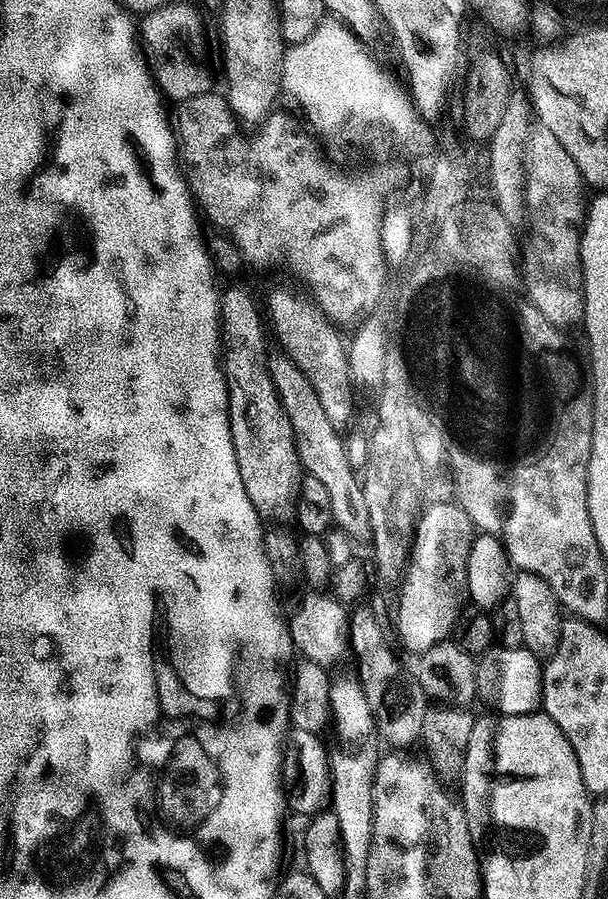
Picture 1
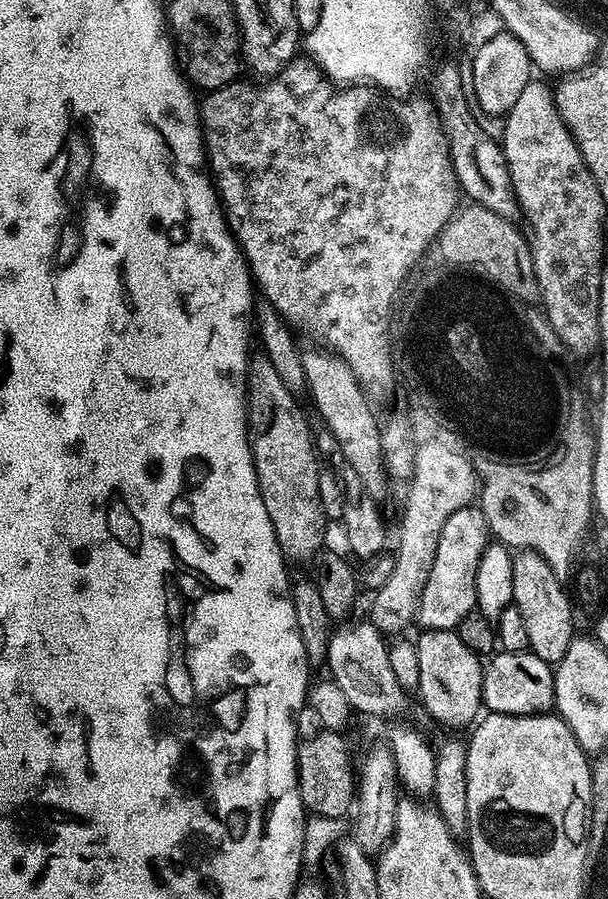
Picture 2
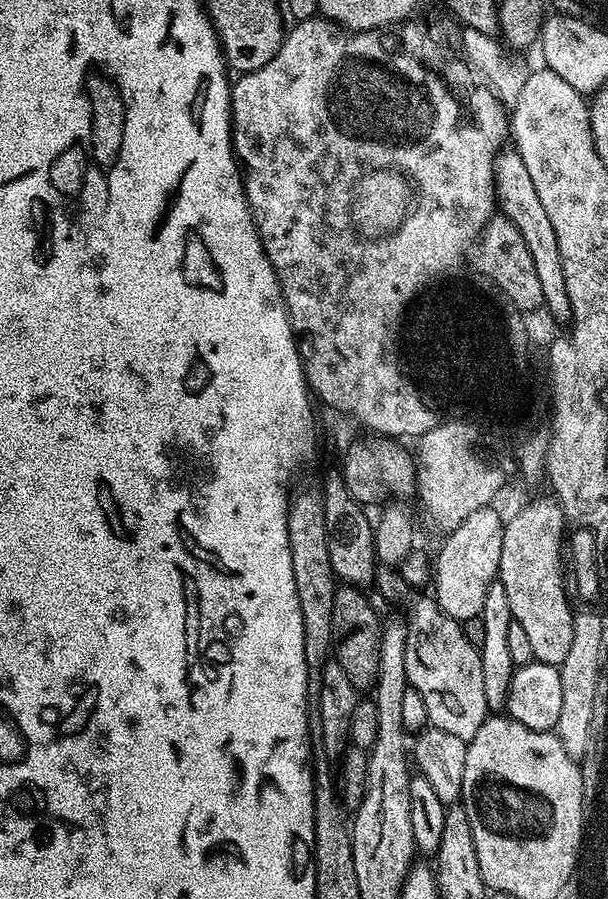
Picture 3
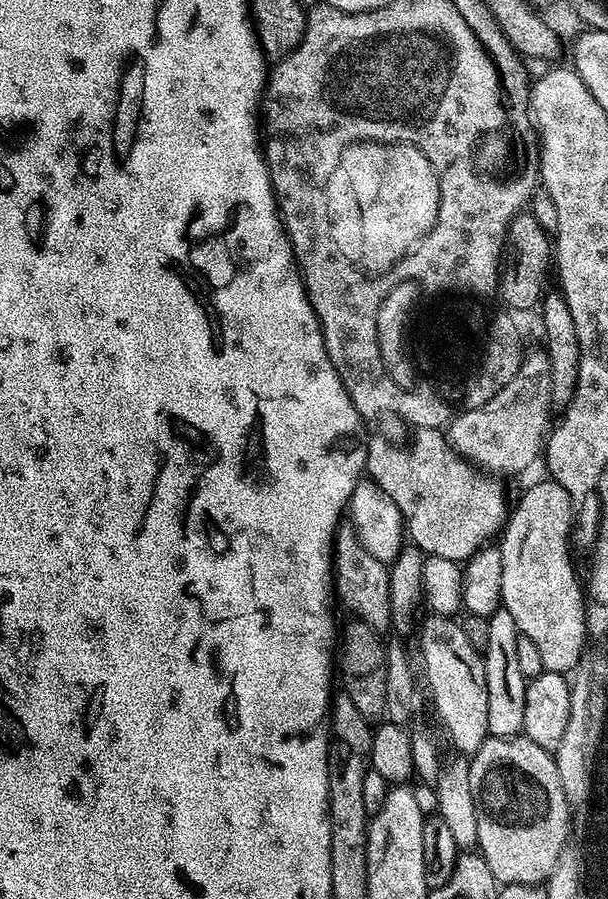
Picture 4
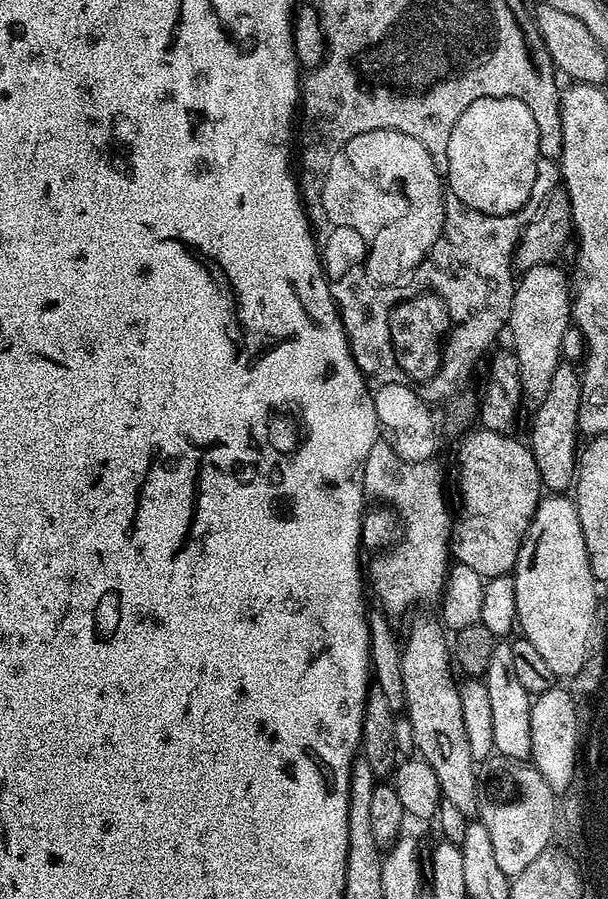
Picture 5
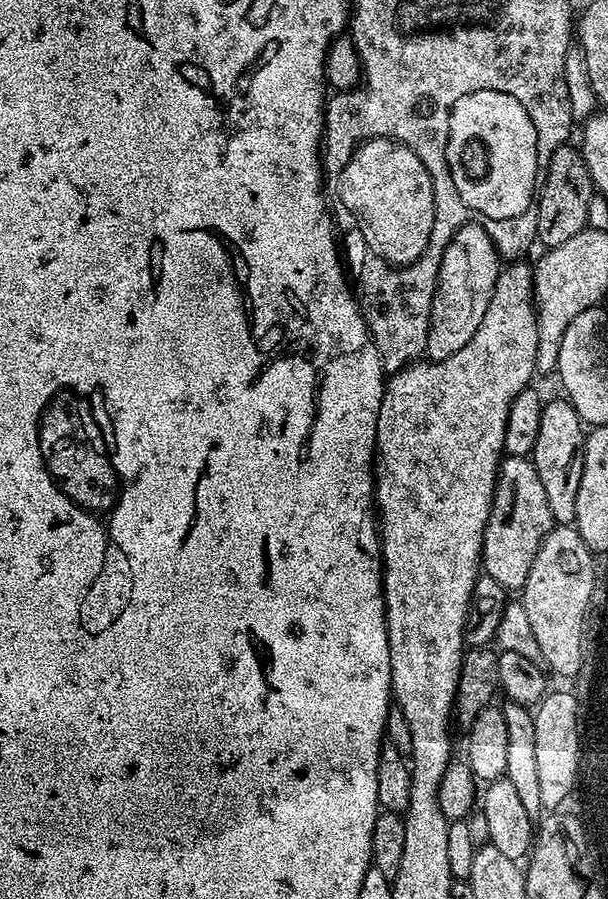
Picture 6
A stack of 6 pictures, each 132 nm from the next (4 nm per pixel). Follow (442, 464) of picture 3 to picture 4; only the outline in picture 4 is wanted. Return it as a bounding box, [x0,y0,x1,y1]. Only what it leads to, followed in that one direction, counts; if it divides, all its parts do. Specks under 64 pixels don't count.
[450,350,553,477]

